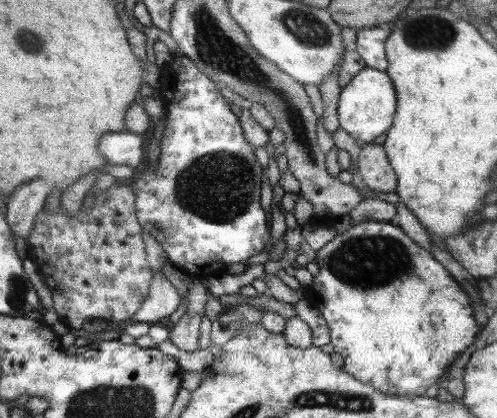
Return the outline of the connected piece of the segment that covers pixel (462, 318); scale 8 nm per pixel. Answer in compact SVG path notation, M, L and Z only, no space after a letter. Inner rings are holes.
M359 222L353 224L340 234L334 234L331 240L327 240L319 250L315 250L315 262L318 272L312 276L312 283L306 288L307 300L319 314L325 319L327 328L330 332L330 343L333 345L333 352L342 358L341 370L362 384L371 386L374 390L381 393L389 393L393 396L425 396L431 394L435 385L439 383L441 375L446 372L451 365L453 358L461 354L479 335L481 328L474 319L473 309L469 295L463 287L449 275L449 272L435 260L429 251L417 246L411 238L407 238L397 225L386 222Z

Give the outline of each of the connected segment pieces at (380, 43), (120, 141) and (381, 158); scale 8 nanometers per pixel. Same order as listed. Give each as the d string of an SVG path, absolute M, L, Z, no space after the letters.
M385 26L357 31L355 34L356 51L367 67L385 72L388 64L384 43L389 34L389 27Z
M127 130L105 134L97 140L97 151L110 166L118 165L134 169L143 160L143 140Z
M366 143L358 154L356 167L363 182L370 190L385 193L395 192L396 175L389 165L382 145Z

